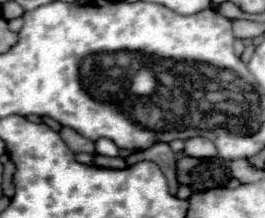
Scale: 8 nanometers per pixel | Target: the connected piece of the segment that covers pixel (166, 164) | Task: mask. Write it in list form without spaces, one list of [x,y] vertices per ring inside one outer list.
[[[155,143],[153,147],[141,151],[141,153],[133,153],[131,157],[127,157],[127,165],[133,165],[137,163],[137,159],[149,159],[149,161],[155,161],[161,171],[165,173],[167,181],[169,181],[169,193],[175,195],[177,193],[177,175],[175,175],[175,153],[171,151],[169,143]]]

